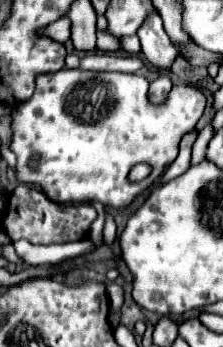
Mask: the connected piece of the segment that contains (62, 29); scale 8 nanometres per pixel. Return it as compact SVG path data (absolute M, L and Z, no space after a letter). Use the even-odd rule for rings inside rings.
M61 18L61 20L55 20L53 24L47 24L45 28L41 28L41 36L49 36L51 40L57 40L57 42L69 40L69 36L71 36L69 20Z

